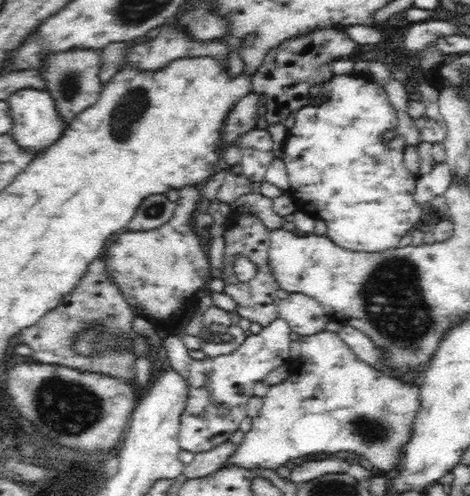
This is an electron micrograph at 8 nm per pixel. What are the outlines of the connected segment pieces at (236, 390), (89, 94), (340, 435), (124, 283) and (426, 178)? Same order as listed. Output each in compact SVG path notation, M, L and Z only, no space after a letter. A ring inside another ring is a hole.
M282 318L262 327L259 334L248 336L242 346L231 354L218 357L192 359L189 350L175 333L168 335L162 342L167 364L183 376L188 385L185 410L179 423L179 445L181 449L192 453L212 450L228 441L233 432L240 428L242 420L248 416L247 402L254 396L253 386L264 381L272 369L284 362L291 363L290 325Z
M71 48L43 56L38 71L41 77L46 80L48 92L54 98L56 110L62 117L63 122L66 122L66 128L80 112L92 106L100 97L103 90L103 84L100 83L99 77L101 60L99 49Z
M322 331L313 336L301 336L297 342L301 354L292 364L288 378L278 386L270 386L262 397L260 414L252 419L251 429L245 433L235 453L227 458L226 465L248 470L276 470L286 462L299 461L308 454L332 455L332 452L352 450L352 458L364 456L373 464L375 473L398 470L403 448L410 440L414 418L420 410L419 385L404 384L397 377L388 376L366 364L340 339L337 332Z
M200 186L180 188L174 216L166 224L154 230L127 230L128 234L124 232L115 236L105 249L106 256L102 258L106 270L111 280L119 286L136 317L142 316L155 324L172 327L169 325L172 316L188 311L196 302L196 293L207 290L211 266L192 221L192 214L196 215L202 199L199 190ZM137 305L144 309L144 314L138 314L134 310Z
M442 160L432 169L430 174L425 174L417 179L415 186L414 201L425 205L435 196L444 194L448 190L452 177L450 167Z

